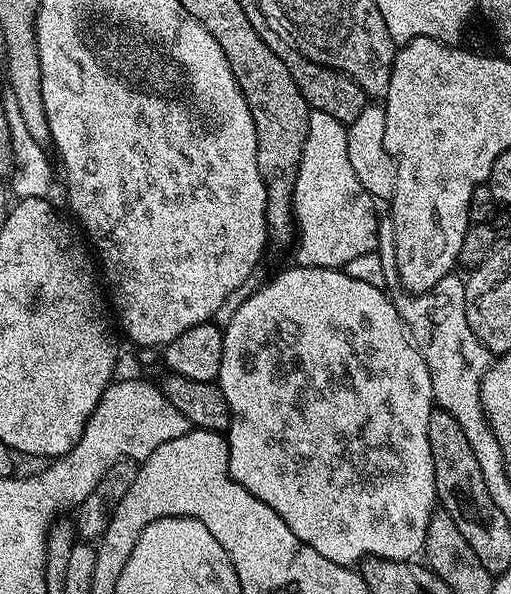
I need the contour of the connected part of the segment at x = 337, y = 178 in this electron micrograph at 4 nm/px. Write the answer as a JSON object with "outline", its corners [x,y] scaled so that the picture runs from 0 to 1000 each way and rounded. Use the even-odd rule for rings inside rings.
{"outline":[[[609,185],[603,229],[595,236],[595,256],[587,263],[575,311],[575,377],[583,407],[579,441],[585,448],[624,448],[644,455],[677,451],[683,441],[728,426],[740,414],[740,434],[748,439],[746,473],[757,483],[777,483],[781,471],[779,439],[771,429],[771,377],[769,372],[753,370],[740,380],[740,360],[732,355],[734,335],[705,310],[681,269],[677,221],[679,214],[665,202],[624,185]]]}

